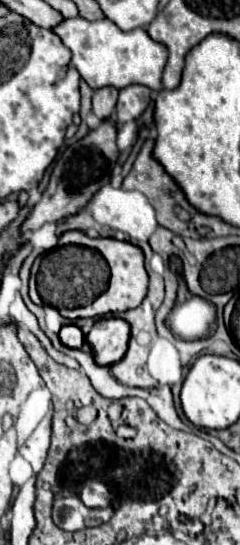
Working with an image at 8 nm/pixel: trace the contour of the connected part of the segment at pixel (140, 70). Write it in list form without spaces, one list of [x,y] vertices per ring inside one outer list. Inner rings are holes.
[[[65,18],[51,30],[61,38],[61,42],[73,52],[71,64],[79,70],[81,78],[93,88],[113,86],[117,90],[141,84],[151,90],[161,88],[161,74],[167,62],[167,50],[163,44],[157,44],[149,38],[145,28],[135,28],[131,32],[119,30],[111,20],[101,18],[95,22],[83,18]]]

